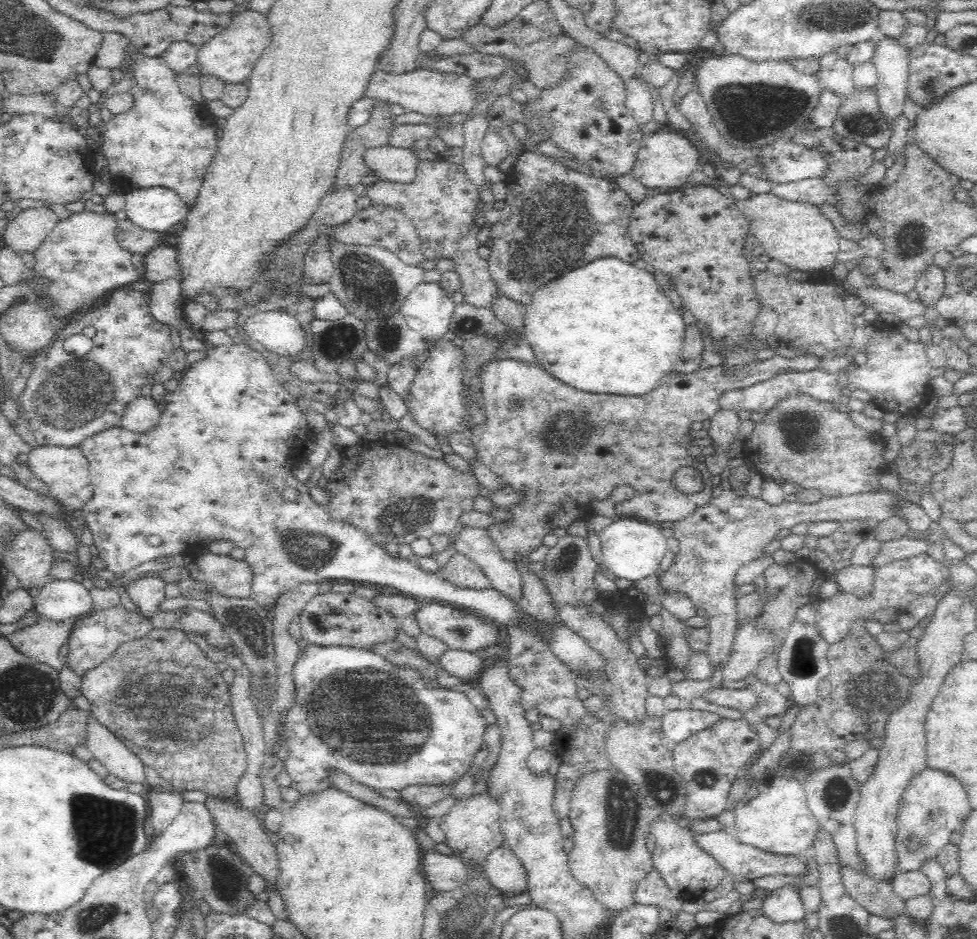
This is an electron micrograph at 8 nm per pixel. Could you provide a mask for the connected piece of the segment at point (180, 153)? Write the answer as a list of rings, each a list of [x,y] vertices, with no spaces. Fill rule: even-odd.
[[[138,53],[133,63],[125,58],[119,68],[124,71],[128,66],[135,82],[130,89],[135,98],[135,106],[128,114],[114,115],[108,122],[102,124],[105,128],[101,149],[108,162],[111,178],[115,181],[116,188],[122,191],[138,187],[173,189],[181,204],[185,204],[187,212],[190,212],[196,204],[196,198],[200,194],[199,188],[202,186],[211,160],[218,152],[218,123],[214,121],[205,103],[196,104],[191,98],[182,94],[176,82],[176,73],[161,56],[148,58]]]

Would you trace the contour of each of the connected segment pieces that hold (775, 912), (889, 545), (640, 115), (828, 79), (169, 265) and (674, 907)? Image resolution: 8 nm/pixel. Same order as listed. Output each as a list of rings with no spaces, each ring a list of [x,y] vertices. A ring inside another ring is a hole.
[[[796,881],[773,890],[762,904],[764,915],[775,922],[803,920],[807,913],[800,897],[802,886],[805,886],[804,882]]]
[[[909,536],[884,542],[878,556],[872,560],[872,564],[874,567],[879,567],[894,559],[906,559],[927,554],[926,552],[934,543],[930,540],[915,539]]]
[[[632,77],[625,81],[627,100],[625,106],[632,118],[639,124],[646,124],[653,118],[653,100],[646,84],[640,79]]]
[[[826,54],[819,59],[820,72],[817,73],[819,83],[828,92],[835,94],[842,101],[856,94],[853,64],[838,57],[838,54]]]
[[[154,246],[143,256],[143,279],[147,284],[165,281],[171,276],[182,277],[182,267],[178,261],[178,249],[167,246]]]
[[[654,868],[652,872],[640,881],[633,890],[633,899],[636,903],[646,906],[656,906],[668,909],[675,917],[682,911],[683,901],[676,889],[671,889]]]

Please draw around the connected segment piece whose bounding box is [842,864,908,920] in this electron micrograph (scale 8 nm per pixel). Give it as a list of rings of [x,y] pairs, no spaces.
[[[844,866],[842,868],[842,878],[846,891],[854,897],[870,915],[876,915],[888,920],[892,920],[896,914],[907,914],[905,901],[900,900],[893,891],[891,881],[875,878],[874,876],[864,876]]]

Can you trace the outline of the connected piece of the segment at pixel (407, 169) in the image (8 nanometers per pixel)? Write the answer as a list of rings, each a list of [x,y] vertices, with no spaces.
[[[380,145],[363,150],[365,168],[379,179],[409,183],[415,177],[417,155],[406,148]]]

